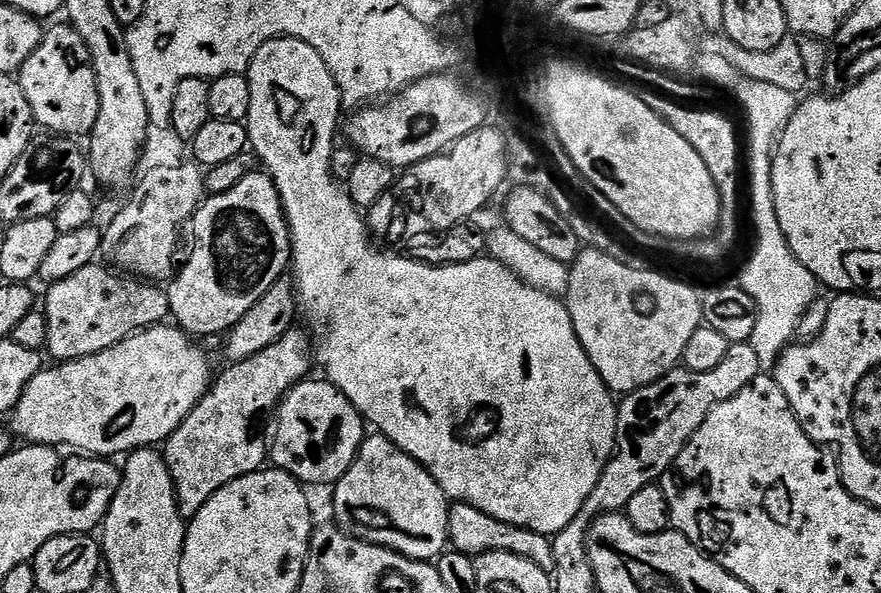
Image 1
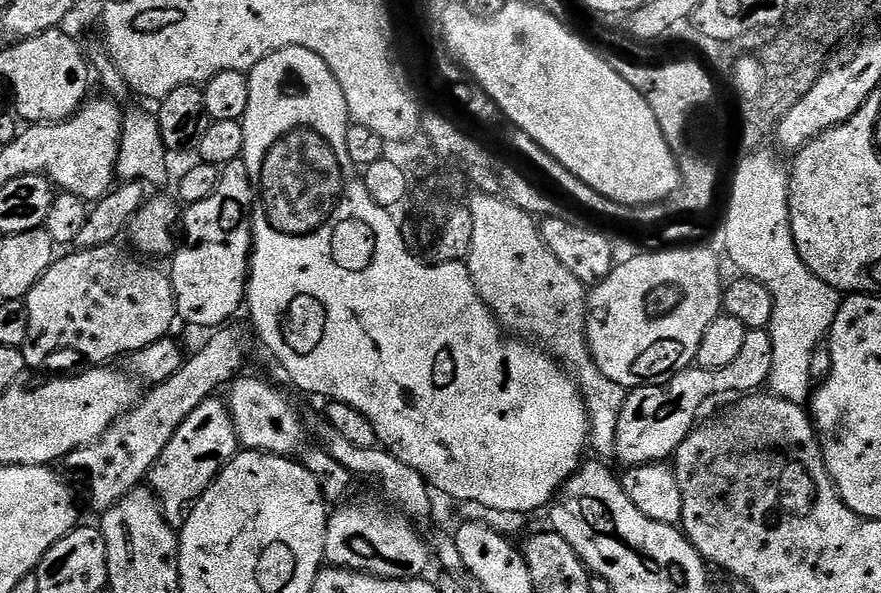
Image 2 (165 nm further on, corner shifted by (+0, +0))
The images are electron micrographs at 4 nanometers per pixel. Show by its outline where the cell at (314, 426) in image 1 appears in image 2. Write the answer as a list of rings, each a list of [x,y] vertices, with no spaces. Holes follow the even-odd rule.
[[[237,378],[227,389],[226,403],[236,427],[236,436],[245,449],[254,452],[273,452],[275,456],[291,457],[305,447],[306,424],[300,421],[296,408],[275,388],[264,380]]]

